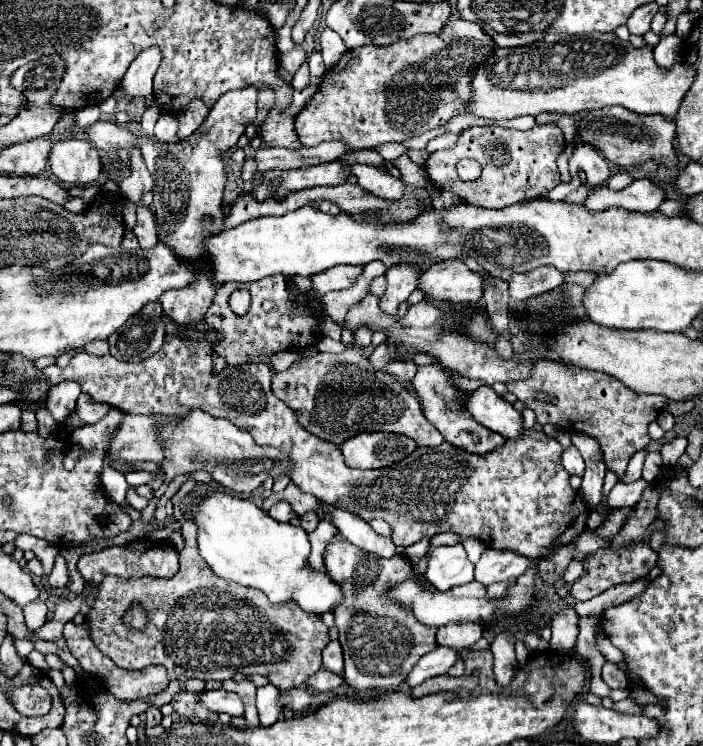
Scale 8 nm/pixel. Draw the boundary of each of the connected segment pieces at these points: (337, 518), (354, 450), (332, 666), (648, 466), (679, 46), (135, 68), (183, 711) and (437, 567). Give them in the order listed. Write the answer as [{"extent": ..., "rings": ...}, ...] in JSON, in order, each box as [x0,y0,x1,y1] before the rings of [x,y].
[{"extent":[315,501,397,557],"rings":[[[319,501],[319,509],[315,511],[317,515],[329,515],[331,523],[337,527],[337,531],[353,545],[357,545],[363,551],[375,553],[379,557],[393,557],[397,555],[397,549],[391,539],[377,535],[369,523],[365,523],[361,517],[355,517],[353,513],[347,513],[345,509],[327,505]]]},{"extent":[341,433,417,469],"rings":[[[359,433],[341,445],[343,459],[355,469],[381,469],[413,453],[417,443],[401,433]]]},{"extent":[323,641,343,673],"rings":[[[331,641],[323,649],[323,667],[333,671],[333,673],[341,673],[343,671],[343,653],[341,653],[339,641]]]},{"extent":[643,451,663,483],"rings":[[[657,451],[649,453],[647,459],[645,459],[645,465],[643,465],[643,479],[647,479],[649,483],[655,481],[663,471],[663,461],[661,461],[661,455]]]},{"extent":[653,35,683,71],"rings":[[[669,35],[669,37],[661,37],[653,53],[655,53],[657,65],[669,71],[681,59],[681,51],[683,51],[683,41],[677,35]]]},{"extent":[121,45,163,97],"rings":[[[157,45],[141,51],[135,57],[135,61],[129,65],[121,81],[121,89],[129,97],[149,97],[153,93],[153,77],[155,77],[155,71],[159,69],[161,59],[163,59],[163,53]]]},{"extent":[171,693,217,721],"rings":[[[177,693],[171,701],[173,709],[187,719],[197,719],[197,721],[217,721],[217,715],[211,713],[209,709],[205,709],[205,705],[201,705],[199,701],[201,693]]]},{"extent":[425,545,475,591],"rings":[[[441,545],[429,551],[425,579],[439,591],[449,591],[457,585],[473,581],[475,565],[467,559],[463,545]]]}]

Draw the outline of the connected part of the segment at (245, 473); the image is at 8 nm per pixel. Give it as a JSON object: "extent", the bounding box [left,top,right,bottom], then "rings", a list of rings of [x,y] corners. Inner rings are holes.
{"extent":[157,409,289,493],"rings":[[[191,409],[177,417],[177,423],[161,423],[157,429],[159,441],[165,451],[161,467],[165,471],[165,487],[175,475],[185,475],[193,471],[207,471],[223,487],[240,493],[251,493],[267,479],[267,475],[277,477],[289,469],[289,457],[273,447],[259,447],[249,433],[237,429],[231,421],[213,417],[201,409]],[[237,485],[237,487],[235,487]]]}

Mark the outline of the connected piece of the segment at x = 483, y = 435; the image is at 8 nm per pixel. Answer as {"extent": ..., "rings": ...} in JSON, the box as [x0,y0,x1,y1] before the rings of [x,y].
{"extent":[411,365,505,455],"rings":[[[425,365],[425,367],[417,367],[417,373],[415,377],[411,379],[411,387],[415,391],[415,395],[419,397],[421,401],[421,407],[423,407],[423,413],[427,417],[427,421],[431,421],[439,433],[445,437],[447,443],[467,451],[467,453],[477,453],[477,455],[485,455],[485,453],[491,453],[495,451],[497,447],[505,445],[505,437],[491,431],[491,429],[485,429],[483,425],[479,425],[477,421],[473,421],[473,417],[469,417],[469,413],[463,411],[463,395],[457,395],[457,393],[463,393],[461,389],[457,389],[445,375],[443,367],[441,365]]]}

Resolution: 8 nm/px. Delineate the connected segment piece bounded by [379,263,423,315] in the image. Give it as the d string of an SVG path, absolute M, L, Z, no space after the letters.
M401 263L401 265L393 265L387 269L385 277L387 277L387 291L381 297L381 311L387 315L395 315L397 307L407 301L407 297L415 291L415 287L419 285L419 277L421 277L423 269L419 267L419 263L411 265L411 263Z

